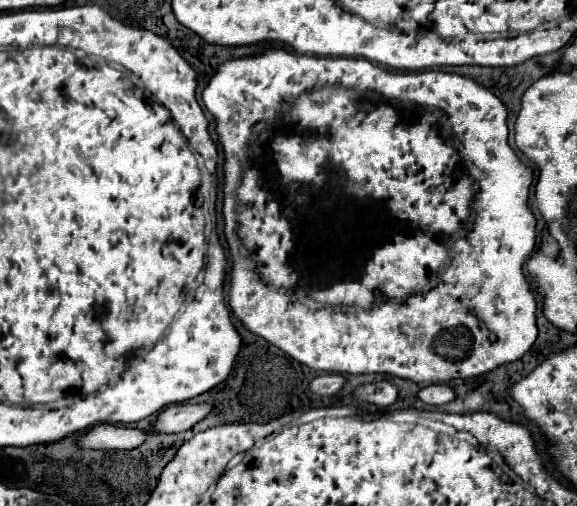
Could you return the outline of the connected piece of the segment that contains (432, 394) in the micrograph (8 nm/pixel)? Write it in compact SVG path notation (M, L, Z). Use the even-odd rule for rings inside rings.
M442 383L440 385L428 385L428 387L420 389L420 393L418 393L418 399L422 403L434 405L434 407L444 405L444 403L450 403L454 397L456 397L454 391L448 385L442 385Z

